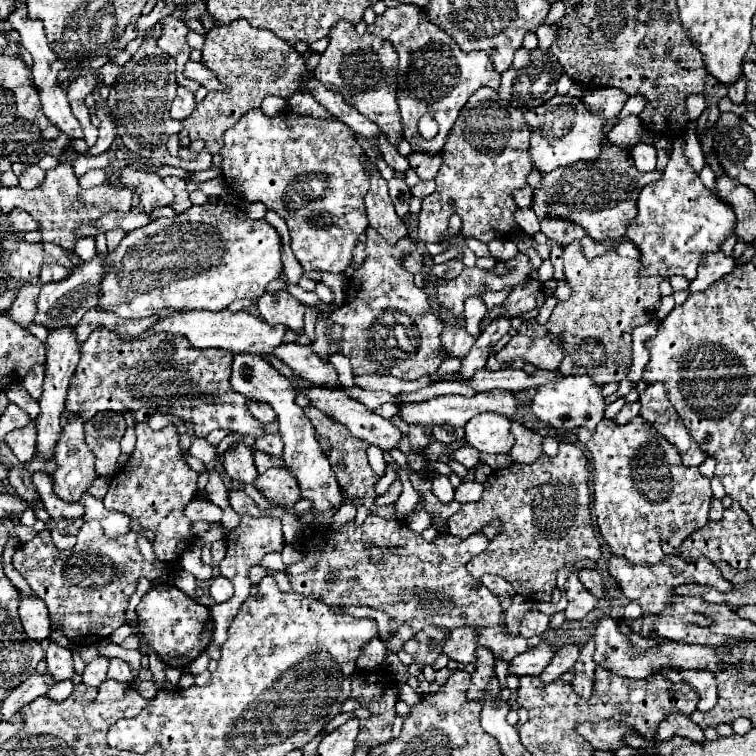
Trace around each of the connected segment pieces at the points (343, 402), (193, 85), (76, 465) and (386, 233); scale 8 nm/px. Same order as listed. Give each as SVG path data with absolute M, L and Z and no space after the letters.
M314 387L314 389L298 389L298 393L308 395L310 401L312 401L312 405L314 405L316 409L324 411L326 415L332 415L338 423L346 425L354 437L364 439L364 441L368 441L370 445L378 445L382 451L392 451L392 449L396 449L396 447L398 447L398 441L402 439L402 431L400 431L396 425L392 425L388 419L384 419L384 417L372 413L372 411L370 411L366 405L362 405L360 401L348 397L346 391L342 391L342 389L320 389L320 387Z
M172 15L162 18L160 22L163 24L162 36L158 38L157 45L177 61L175 73L178 85L185 87L194 94L200 84L183 76L183 68L190 60L191 52L186 41L188 27L183 21Z
M62 417L62 431L56 441L52 461L56 463L56 471L50 475L52 485L54 485L54 495L60 497L62 501L68 501L68 503L80 501L80 495L84 495L84 491L96 479L94 455L84 443L84 427L82 427L80 417Z
M366 155L362 159L364 159L364 165L370 169L370 191L364 199L368 223L372 229L376 229L388 241L388 245L396 245L400 239L404 239L408 235L404 219L398 217L394 211L392 199L388 195L386 179L380 177L374 163Z

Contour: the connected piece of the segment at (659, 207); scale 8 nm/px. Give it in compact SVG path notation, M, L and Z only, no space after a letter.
M674 139L672 155L664 169L664 175L642 189L636 207L638 215L628 225L626 237L640 251L640 277L660 275L664 279L679 275L688 281L697 276L698 263L704 253L720 251L722 241L734 231L736 215L732 207L710 193L700 177L690 169L684 157L684 139Z

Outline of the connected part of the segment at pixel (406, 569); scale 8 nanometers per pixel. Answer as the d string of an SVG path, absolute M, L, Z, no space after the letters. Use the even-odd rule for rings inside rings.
M370 515L362 525L350 521L342 529L308 527L302 541L306 541L304 557L286 567L288 581L298 593L318 595L330 605L364 605L380 609L390 621L396 621L396 625L406 623L412 631L420 631L428 625L444 627L448 631L456 627L476 627L480 647L490 649L494 659L506 663L528 649L522 635L508 633L500 601L466 571L466 563L490 543L484 533L474 533L464 541L450 533L442 533L434 541L424 541L406 521ZM312 547L322 547L320 555L316 555ZM368 547L382 549L380 563L368 555ZM390 547L396 547L398 551L386 553ZM330 571L338 573L336 583L324 579Z

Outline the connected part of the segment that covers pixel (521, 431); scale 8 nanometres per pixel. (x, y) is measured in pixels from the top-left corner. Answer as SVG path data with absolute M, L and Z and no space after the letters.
M512 423L514 447L508 453L514 463L534 463L538 455L542 455L542 435L526 429L520 423Z

